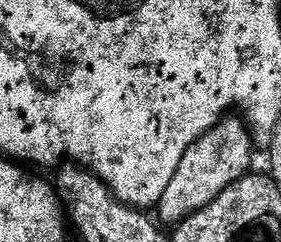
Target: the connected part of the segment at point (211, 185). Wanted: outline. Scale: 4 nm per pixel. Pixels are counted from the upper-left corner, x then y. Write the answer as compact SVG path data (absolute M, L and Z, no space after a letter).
M234 117L223 118L207 134L200 136L200 140L196 140L188 152L184 152L184 160L180 160L176 176L172 176L168 188L164 188L164 196L160 196L158 201L156 218L159 223L183 222L188 216L200 212L200 208L208 208L208 204L212 204L220 192L251 173L256 143L249 125L241 117Z

